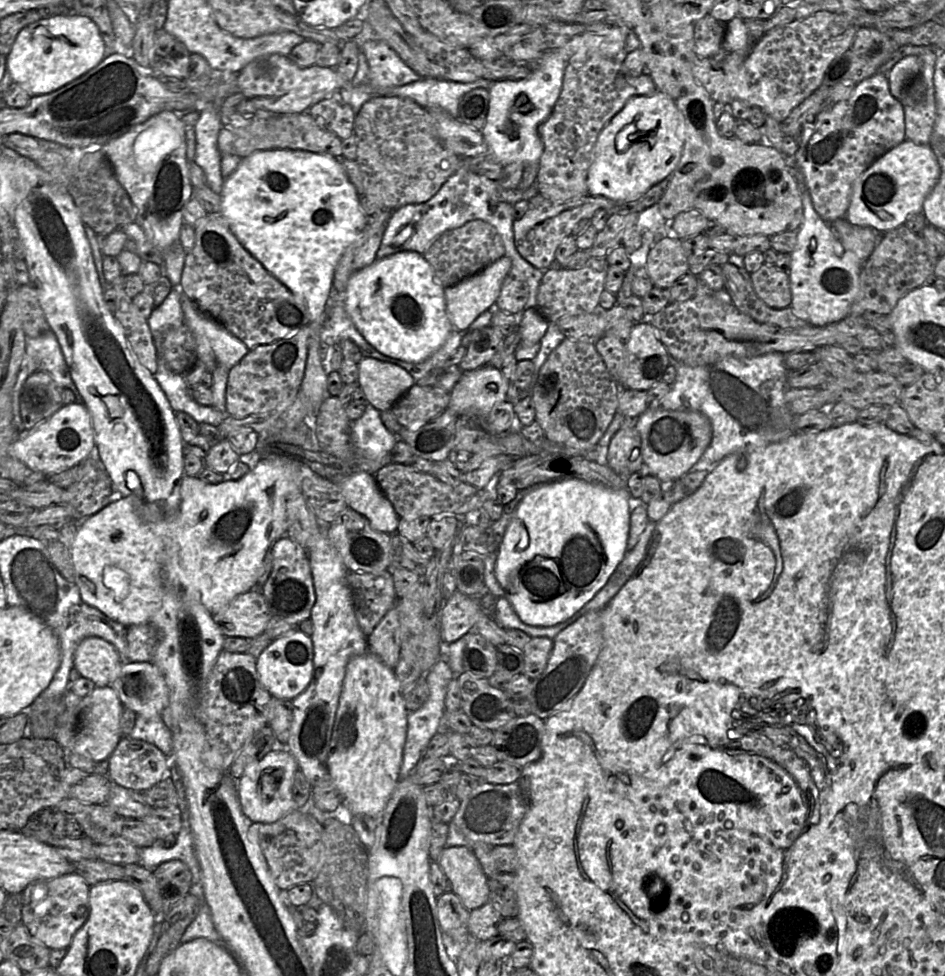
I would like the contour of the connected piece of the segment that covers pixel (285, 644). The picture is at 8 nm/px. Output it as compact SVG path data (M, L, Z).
M299 628L277 637L260 654L256 661L256 669L261 684L272 697L292 701L302 694L313 677L314 652L311 636Z

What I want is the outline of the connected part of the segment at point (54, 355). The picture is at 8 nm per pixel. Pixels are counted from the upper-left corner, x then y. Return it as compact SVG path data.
M51 331L36 338L26 337L24 366L29 374L42 371L48 373L63 389L70 389L75 402L83 404L83 398L74 384L60 345Z

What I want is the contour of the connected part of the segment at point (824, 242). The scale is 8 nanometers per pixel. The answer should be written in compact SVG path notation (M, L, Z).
M794 157L787 158L789 172L801 193L803 221L797 231L797 241L791 254L789 269L792 293L791 308L794 314L815 327L838 322L850 312L860 290L861 261L845 250L835 237L830 225L816 212L805 184L803 174L797 168Z

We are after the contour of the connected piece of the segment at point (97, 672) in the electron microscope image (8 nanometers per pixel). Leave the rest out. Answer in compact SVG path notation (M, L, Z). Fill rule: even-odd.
M99 637L83 639L74 653L74 668L96 687L111 685L122 663L117 649Z

